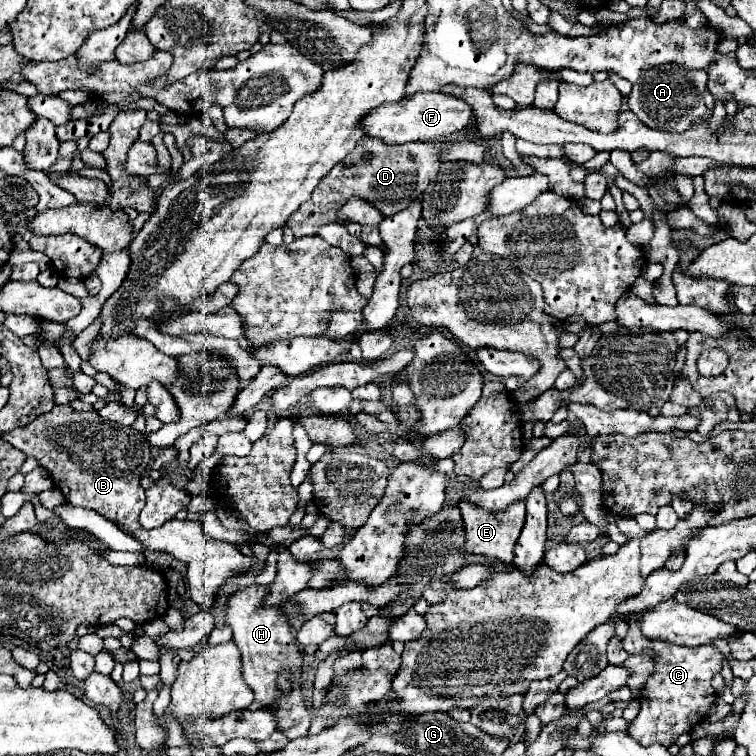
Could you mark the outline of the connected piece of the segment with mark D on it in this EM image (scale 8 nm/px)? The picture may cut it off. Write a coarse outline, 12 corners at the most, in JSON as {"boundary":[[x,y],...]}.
{"boundary":[[362,138],[286,222],[294,238],[350,196],[392,216],[440,170],[444,142]]}

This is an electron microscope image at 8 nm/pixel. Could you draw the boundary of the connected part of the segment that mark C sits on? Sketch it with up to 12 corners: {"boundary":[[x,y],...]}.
{"boundary":[[652,642],[624,650],[654,650],[630,736],[670,746],[706,720],[722,668],[714,646]]}

